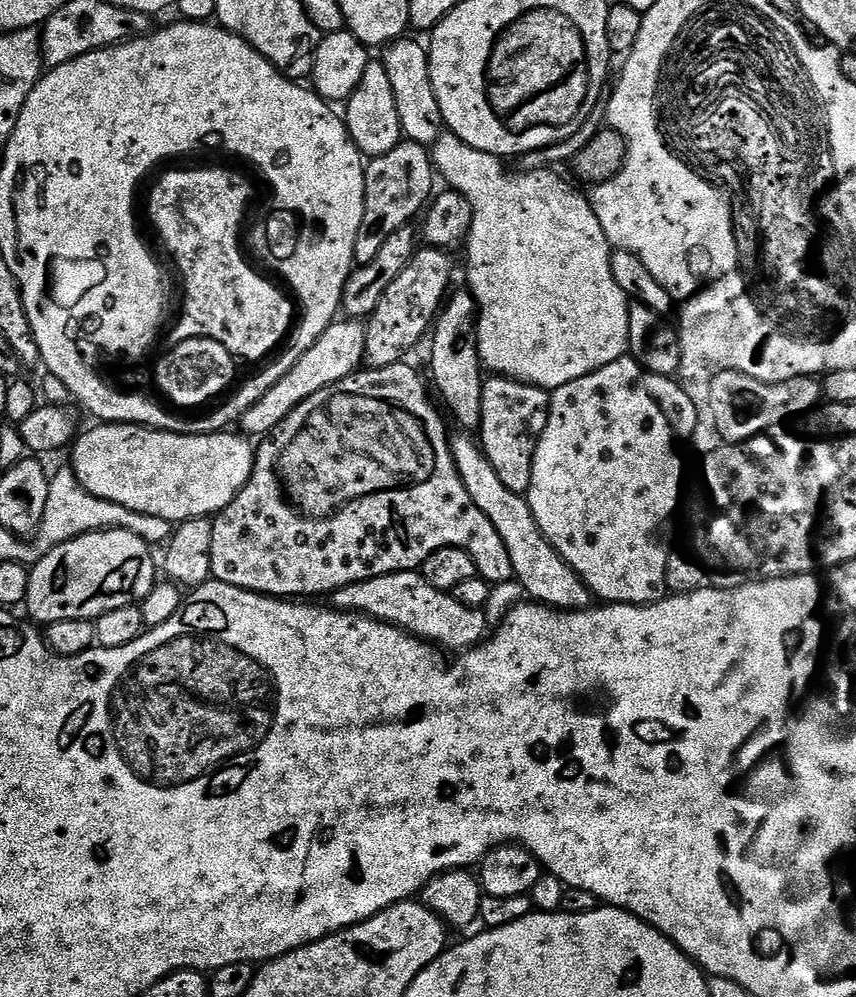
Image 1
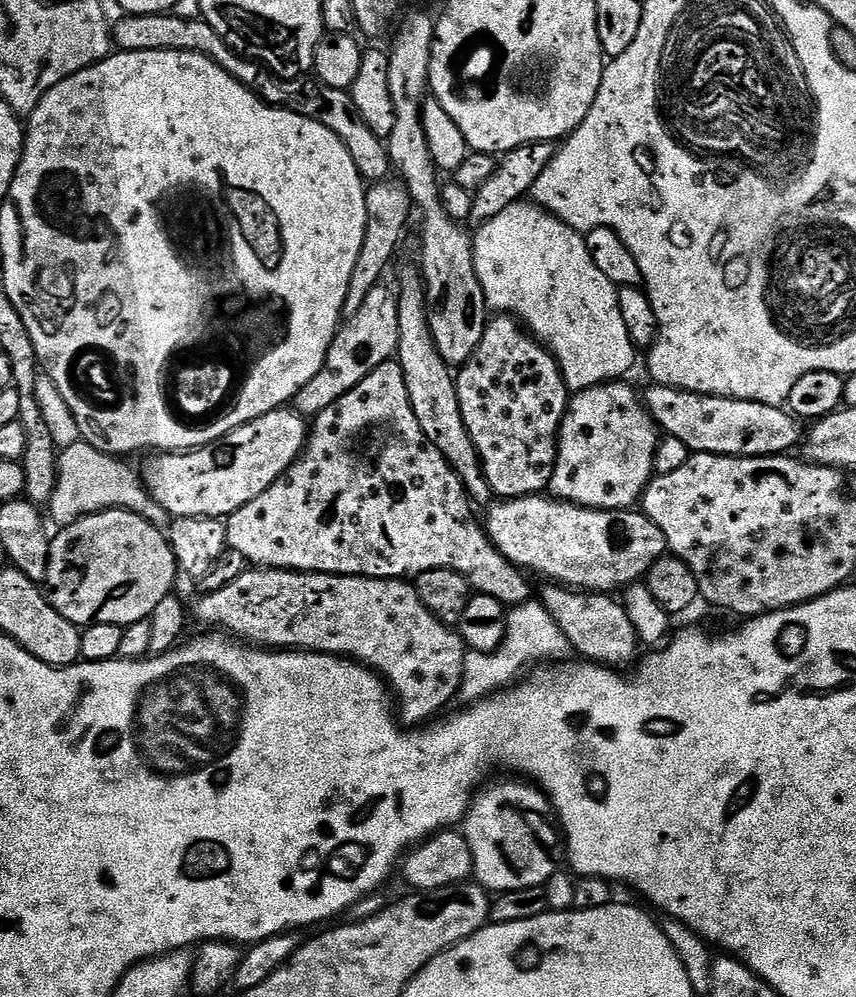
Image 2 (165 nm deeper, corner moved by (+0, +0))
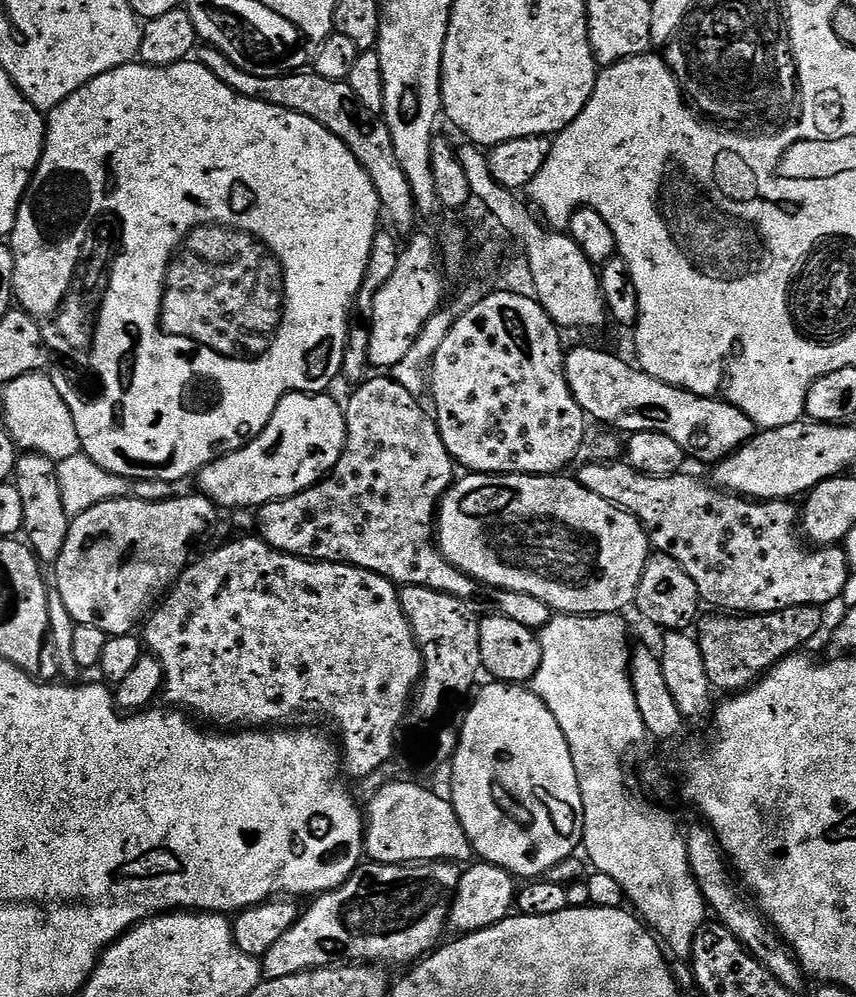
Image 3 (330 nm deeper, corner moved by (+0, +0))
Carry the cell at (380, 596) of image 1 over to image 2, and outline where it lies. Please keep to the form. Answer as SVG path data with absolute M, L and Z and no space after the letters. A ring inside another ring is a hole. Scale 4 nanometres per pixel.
M253 567L252 572L244 572L241 576L233 578L229 584L213 590L209 596L204 596L194 608L194 616L204 624L217 624L217 629L223 630L229 637L240 642L247 642L252 646L259 646L265 650L303 650L306 652L328 652L332 656L347 656L358 664L364 664L367 668L375 670L386 681L395 703L398 705L398 716L405 725L420 726L433 718L439 717L445 711L444 707L453 699L457 699L460 683L462 682L462 670L464 669L464 653L466 645L459 631L455 627L443 624L437 616L431 612L418 598L415 583L407 579L399 580L371 580L369 576L331 576L325 572L285 572L283 568L258 568Z

